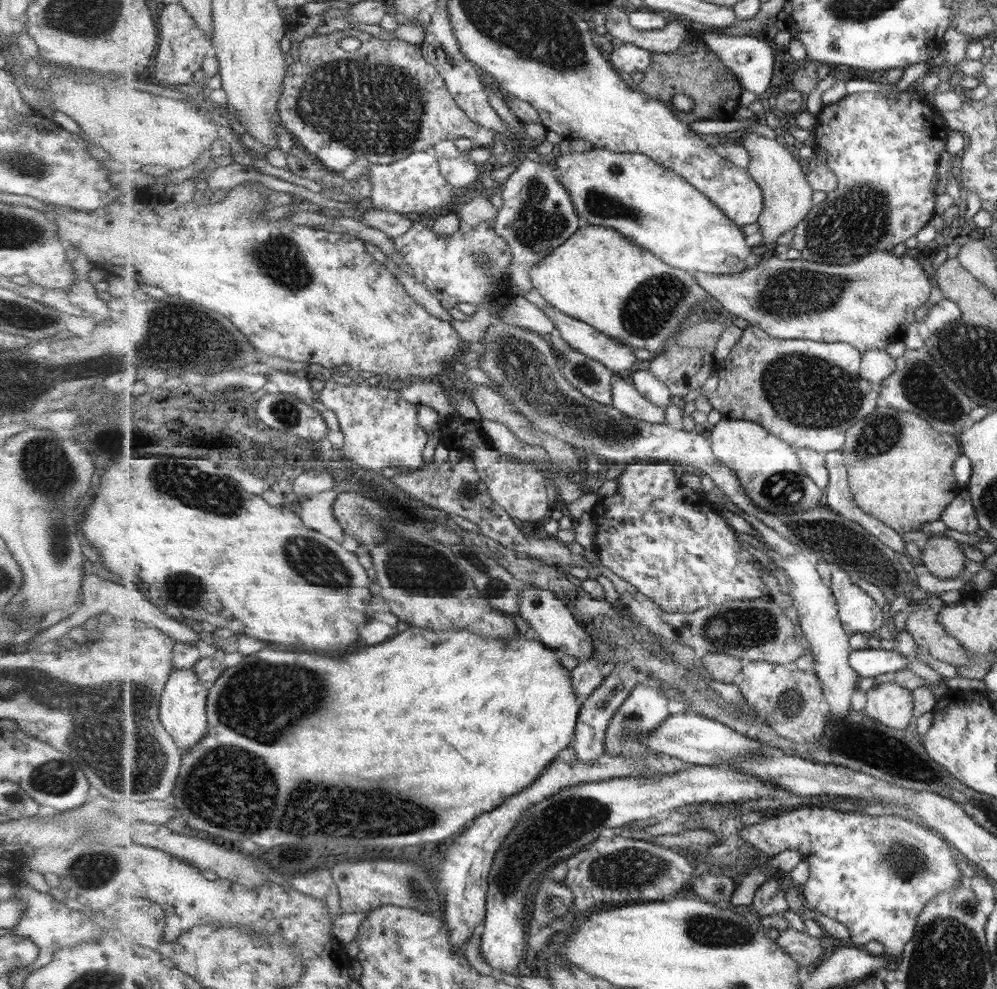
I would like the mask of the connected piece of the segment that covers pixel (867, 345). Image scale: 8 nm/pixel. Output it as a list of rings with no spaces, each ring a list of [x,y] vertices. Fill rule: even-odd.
[[[889,250],[877,251],[873,254],[868,254],[854,262],[853,264],[838,265],[826,262],[813,262],[805,259],[794,259],[794,260],[781,260],[777,254],[767,252],[761,253],[756,263],[753,264],[752,268],[747,267],[738,273],[714,275],[702,272],[693,273],[696,281],[706,289],[706,291],[715,298],[732,316],[743,318],[747,320],[751,325],[757,326],[757,329],[765,331],[765,333],[773,336],[780,340],[811,340],[814,342],[827,342],[827,343],[844,343],[855,346],[862,354],[867,351],[873,350],[886,350],[891,343],[896,341],[902,341],[905,339],[909,325],[918,321],[915,317],[915,311],[929,300],[929,294],[933,290],[933,278],[927,276],[927,272],[923,270],[923,266],[919,264],[918,260],[913,257],[913,252],[909,254],[907,251],[900,257],[895,256]]]

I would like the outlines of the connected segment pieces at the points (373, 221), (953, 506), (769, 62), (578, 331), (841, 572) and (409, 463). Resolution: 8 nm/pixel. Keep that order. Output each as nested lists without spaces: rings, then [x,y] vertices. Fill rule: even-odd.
[[[375,208],[365,210],[361,220],[371,228],[385,232],[392,239],[407,234],[415,224],[411,217],[407,218],[404,214]]]
[[[962,488],[959,496],[944,510],[940,520],[949,529],[975,535],[974,532],[977,532],[977,529],[980,528],[980,522],[976,515],[976,507],[967,488]]]
[[[715,31],[701,34],[701,40],[730,68],[736,75],[743,89],[754,93],[757,98],[764,100],[775,72],[775,54],[769,46],[769,41],[760,36],[729,36]]]
[[[542,306],[541,310],[548,316],[548,319],[551,322],[554,322],[556,326],[556,332],[560,333],[563,336],[563,339],[575,348],[575,350],[593,358],[595,361],[603,364],[611,370],[616,377],[630,377],[639,367],[642,366],[642,363],[635,358],[633,354],[633,349],[628,345],[625,345],[610,336],[607,336],[600,331],[593,329],[590,324],[577,320],[564,312],[561,312],[558,308],[551,308],[549,306]]]
[[[832,567],[829,582],[836,596],[841,622],[847,632],[875,635],[886,619],[883,607],[852,581],[850,574],[841,567]]]
[[[330,378],[318,396],[324,408],[336,414],[344,435],[343,455],[355,464],[375,475],[389,466],[405,466],[414,470],[426,465],[424,450],[430,436],[417,420],[419,406],[400,397],[398,386],[391,390],[368,383],[345,386]]]

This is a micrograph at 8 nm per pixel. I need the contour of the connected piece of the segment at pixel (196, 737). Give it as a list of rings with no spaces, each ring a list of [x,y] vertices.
[[[175,669],[166,682],[160,702],[160,719],[183,752],[192,750],[193,746],[208,736],[209,691],[210,688],[199,678],[194,669]]]

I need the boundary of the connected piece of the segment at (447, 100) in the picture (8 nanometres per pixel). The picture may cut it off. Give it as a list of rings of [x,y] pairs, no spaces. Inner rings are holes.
[[[356,28],[327,35],[312,34],[296,45],[284,80],[279,115],[294,140],[303,144],[327,168],[346,174],[353,171],[353,164],[360,156],[373,164],[389,164],[415,152],[431,151],[442,140],[454,142],[459,138],[469,138],[477,147],[485,148],[490,148],[498,140],[495,132],[477,124],[457,104],[436,66],[425,60],[422,46],[397,38],[381,40]],[[349,36],[361,42],[354,52],[346,52],[339,46],[339,42]]]

